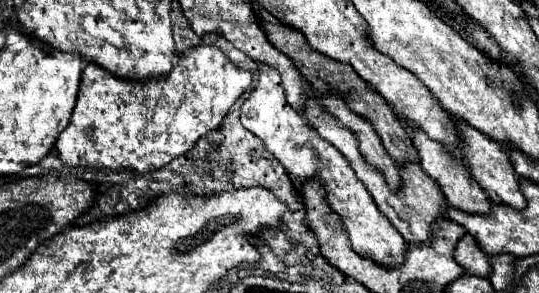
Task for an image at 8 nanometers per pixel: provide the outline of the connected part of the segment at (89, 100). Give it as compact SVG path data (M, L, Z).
M197 46L187 50L171 70L169 78L163 80L119 80L97 64L87 64L81 74L81 86L71 124L59 134L59 140L55 142L57 156L63 164L81 168L107 168L113 172L135 170L141 174L157 170L169 164L173 158L183 156L209 130L219 128L229 108L243 96L245 90L251 88L251 80L253 74L235 68L217 46Z

